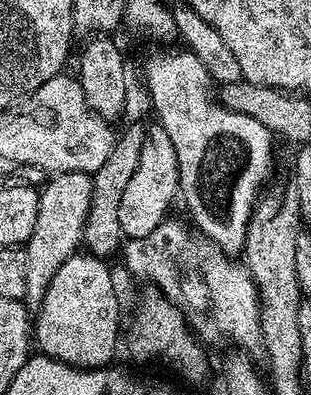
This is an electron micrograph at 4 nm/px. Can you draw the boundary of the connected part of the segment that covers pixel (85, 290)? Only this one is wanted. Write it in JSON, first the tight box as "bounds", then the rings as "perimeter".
{"bounds":[33,252,121,370],"perimeter":[[[76,252],[49,280],[49,288],[45,292],[45,300],[37,307],[33,318],[33,342],[48,358],[76,366],[82,370],[99,370],[102,366],[112,365],[115,345],[121,342],[121,326],[119,330],[119,309],[121,303],[117,292],[113,292],[112,281],[109,280],[108,263],[102,258],[86,252]]]}

